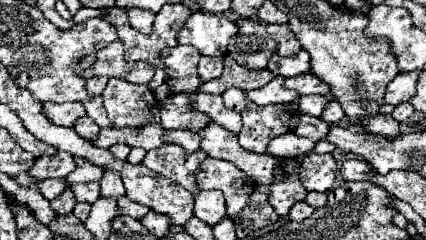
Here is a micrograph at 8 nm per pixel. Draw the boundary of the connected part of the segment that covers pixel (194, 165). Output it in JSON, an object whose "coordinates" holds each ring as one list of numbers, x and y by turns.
{"coordinates":[[170,144,170,146,162,146,158,150,150,150,142,164,146,168,154,170,156,174,162,174,162,176,170,178,172,182,184,186,190,194,198,194,200,188,196,182,196,174,206,158,208,158,208,154,202,150,186,154,186,150,182,146]]}

